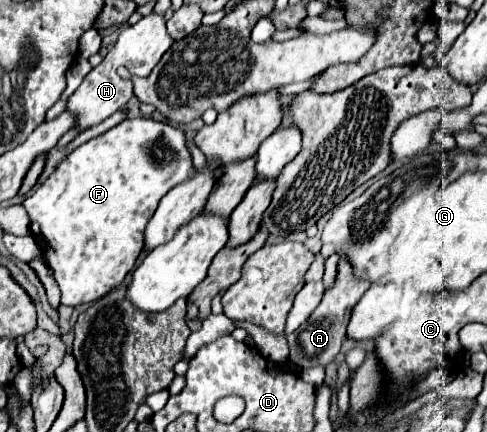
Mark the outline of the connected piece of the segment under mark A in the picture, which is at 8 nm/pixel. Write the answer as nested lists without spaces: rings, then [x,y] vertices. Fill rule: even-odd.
[[[340,254],[336,280],[330,288],[324,290],[320,306],[312,312],[312,316],[298,330],[294,330],[290,336],[286,336],[286,340],[290,344],[290,362],[298,364],[300,368],[326,366],[328,362],[332,362],[336,358],[336,354],[340,352],[342,342],[346,340],[346,326],[348,326],[348,320],[352,314],[352,308],[362,298],[362,294],[370,288],[370,284],[372,282],[368,282],[368,280],[356,278],[352,272],[350,260],[344,254]]]

